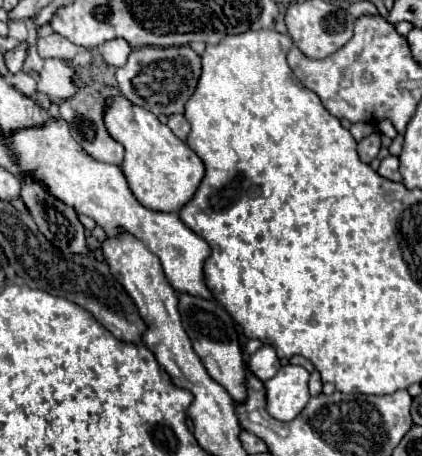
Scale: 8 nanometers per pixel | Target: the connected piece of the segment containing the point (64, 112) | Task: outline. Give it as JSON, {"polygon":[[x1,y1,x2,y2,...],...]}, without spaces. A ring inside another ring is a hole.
{"polygon":[[82,87,80,91,76,91,70,99,60,103,60,117,70,125,70,135,84,147,84,151,102,163,112,163,112,165,122,165,122,157,124,157,124,147,120,147,120,143,116,143,102,121,104,115,104,107,106,107,106,95,102,95,96,89,90,87]]}

